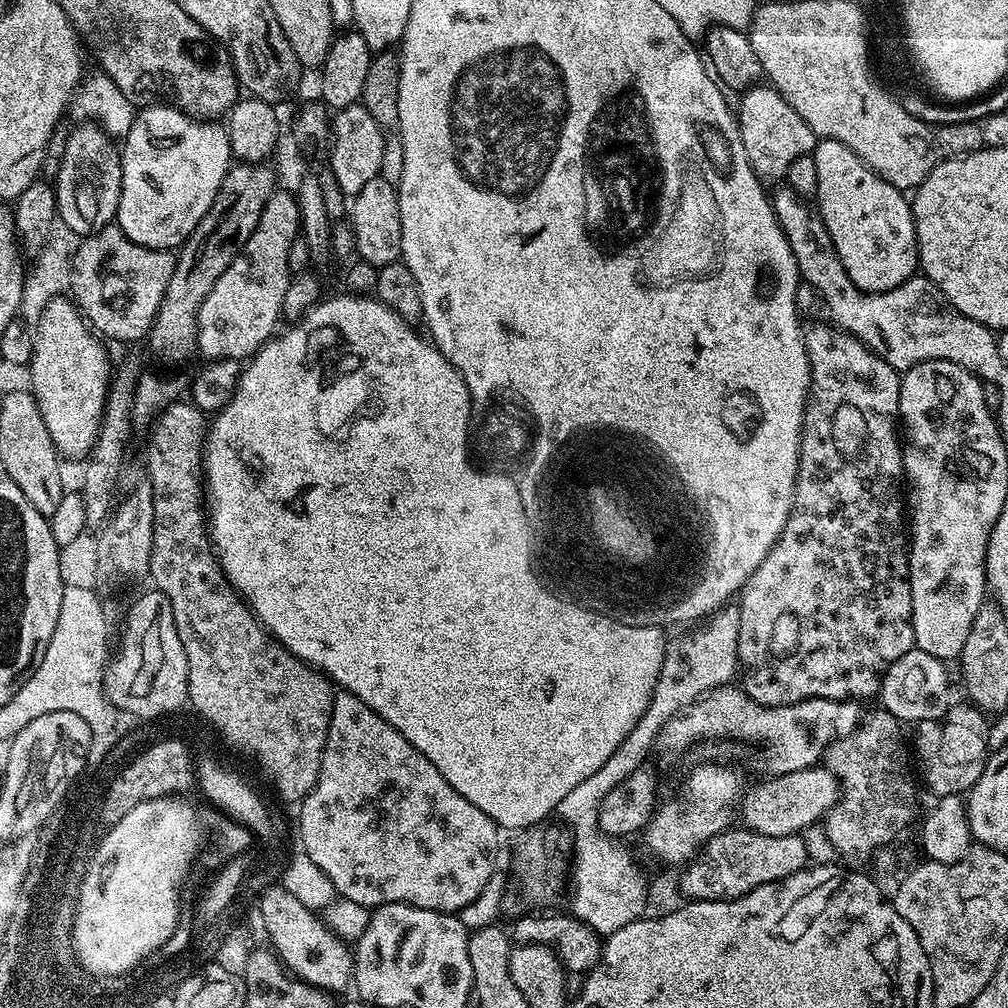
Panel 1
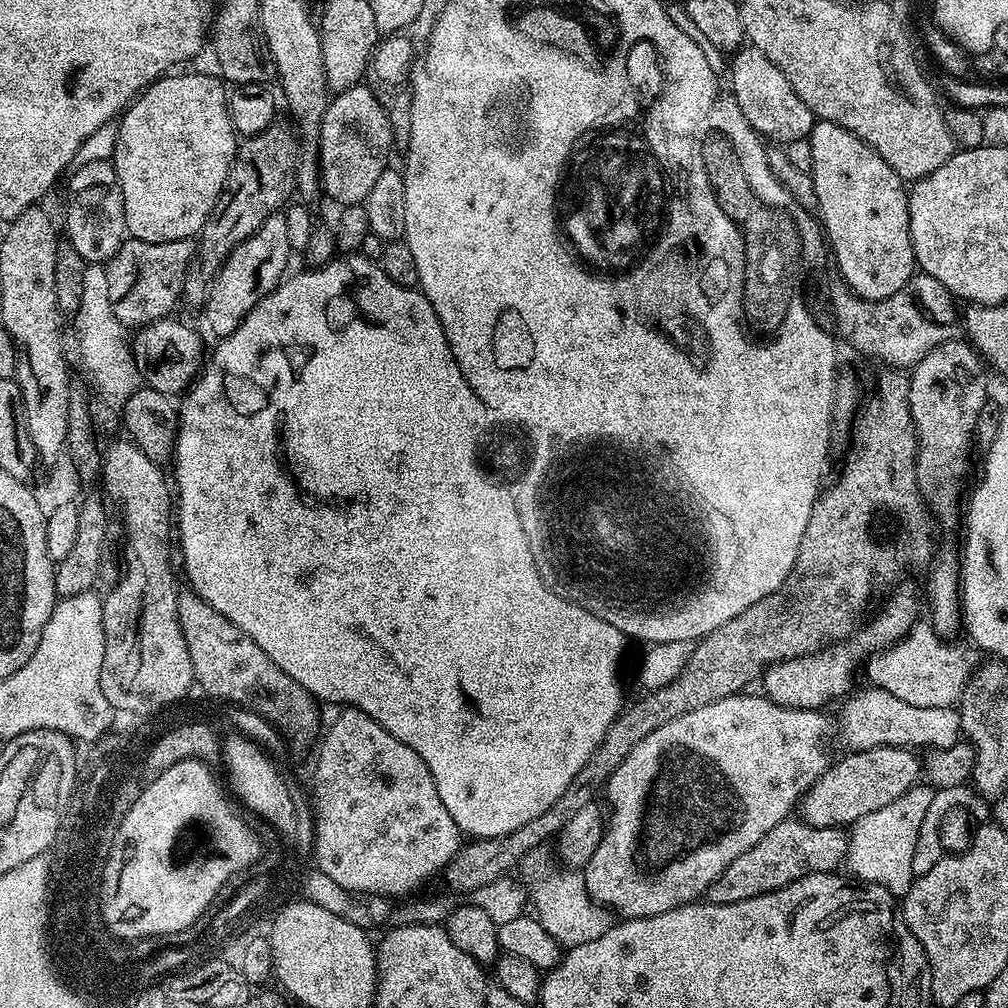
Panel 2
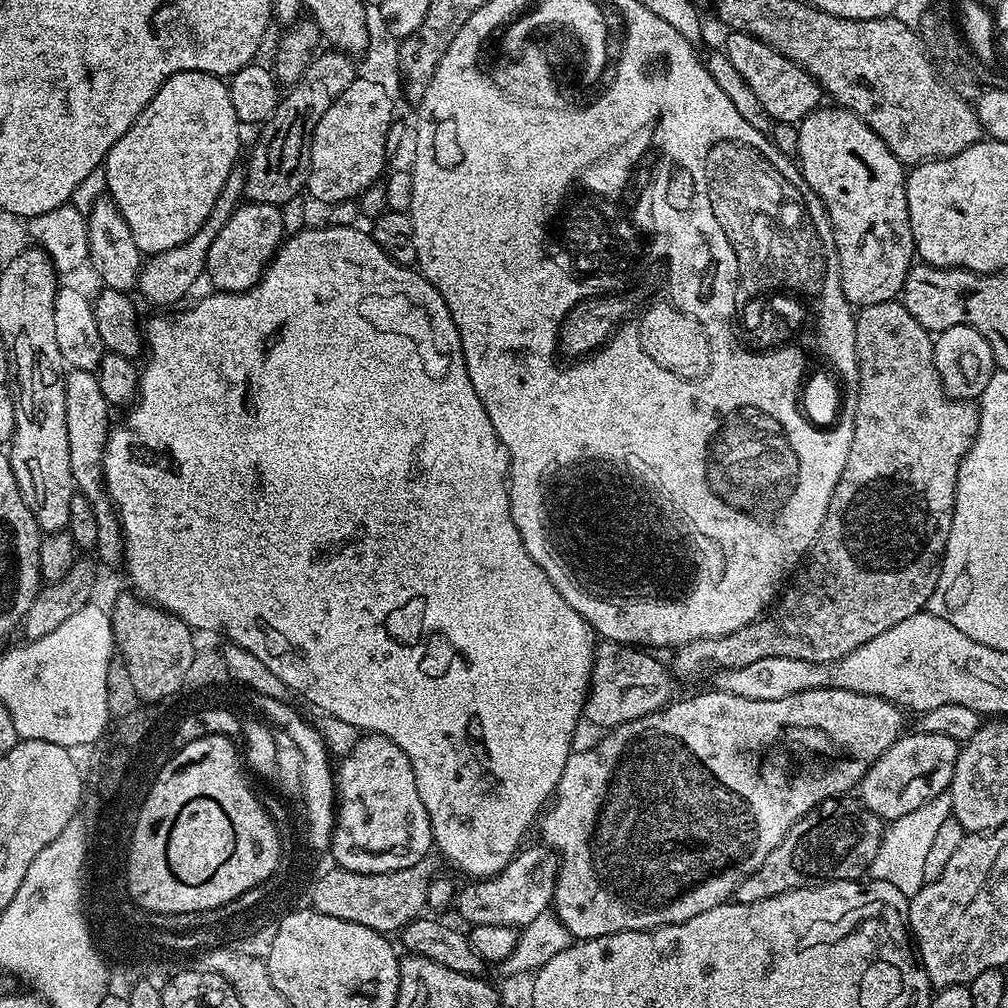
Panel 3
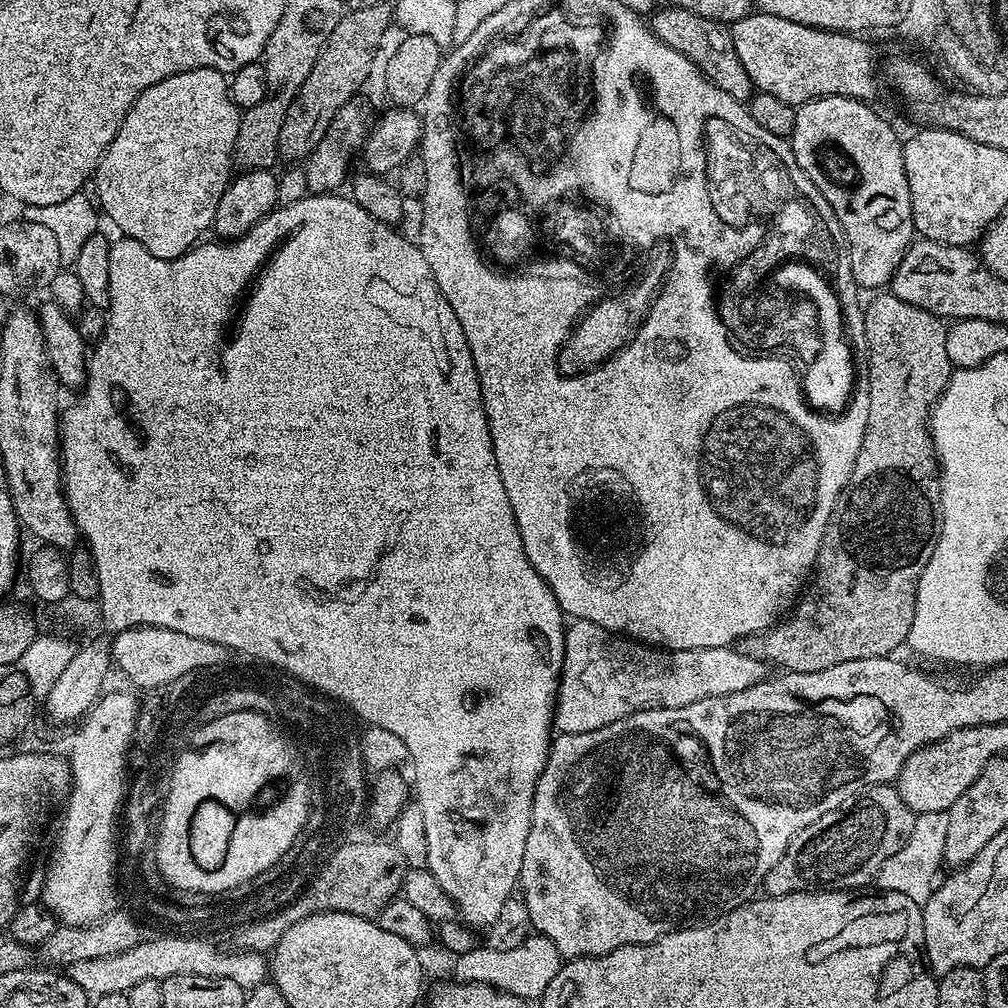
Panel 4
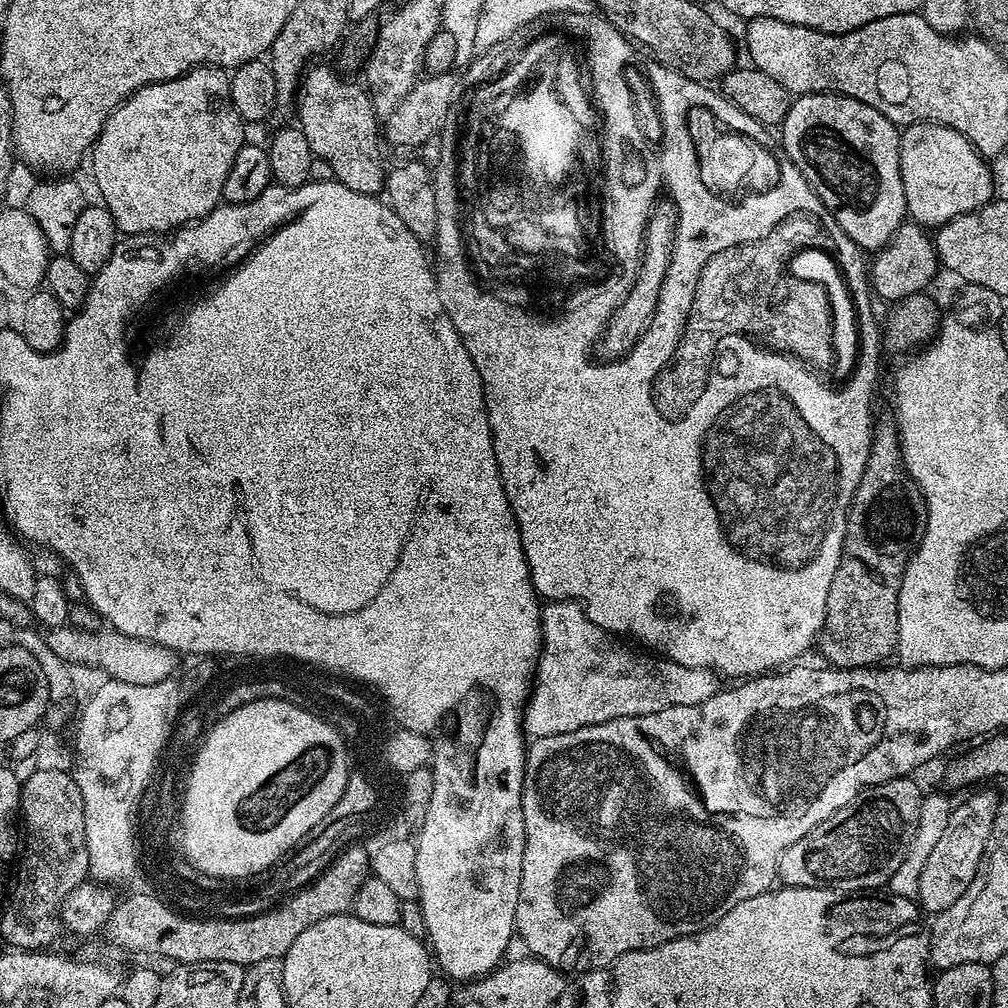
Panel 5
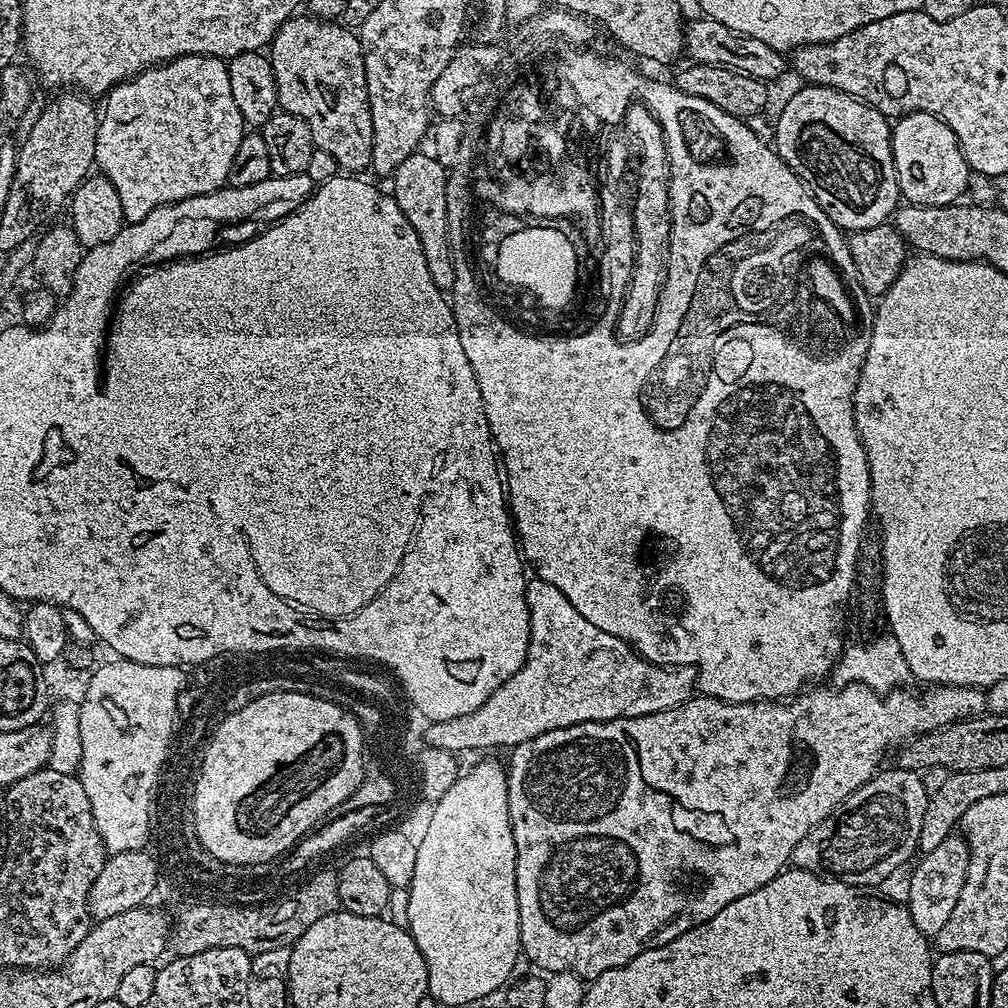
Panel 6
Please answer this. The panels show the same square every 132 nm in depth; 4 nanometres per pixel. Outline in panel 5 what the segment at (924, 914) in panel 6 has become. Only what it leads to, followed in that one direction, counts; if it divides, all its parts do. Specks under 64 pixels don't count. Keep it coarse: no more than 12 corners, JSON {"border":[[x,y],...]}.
{"border":[[1001,797],[953,807],[918,874],[925,913],[954,906],[974,882]]}

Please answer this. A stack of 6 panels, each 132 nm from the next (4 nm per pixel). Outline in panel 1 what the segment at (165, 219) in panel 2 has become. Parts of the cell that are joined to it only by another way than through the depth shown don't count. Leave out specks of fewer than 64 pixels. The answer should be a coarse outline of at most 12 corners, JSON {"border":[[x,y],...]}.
{"border":[[164,102],[122,138],[114,219],[176,250],[234,164],[227,131]]}

